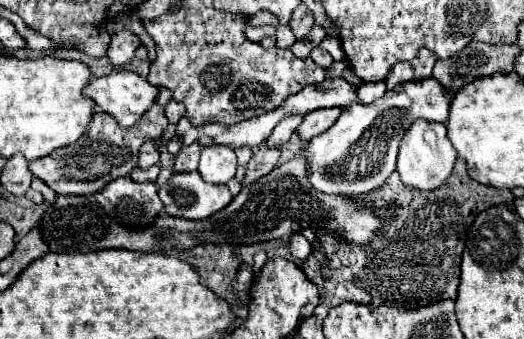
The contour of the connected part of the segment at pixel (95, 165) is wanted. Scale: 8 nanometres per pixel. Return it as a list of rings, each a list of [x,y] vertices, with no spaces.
[[[153,104],[151,110],[143,114],[141,122],[131,128],[121,128],[111,114],[95,112],[89,134],[85,134],[85,138],[79,138],[79,142],[75,142],[73,146],[65,146],[45,158],[29,162],[29,170],[59,194],[95,194],[115,178],[129,176],[129,172],[137,164],[139,148],[143,146],[143,142],[153,142],[157,148],[161,148],[163,130],[167,128],[167,124],[169,122],[161,104]]]

